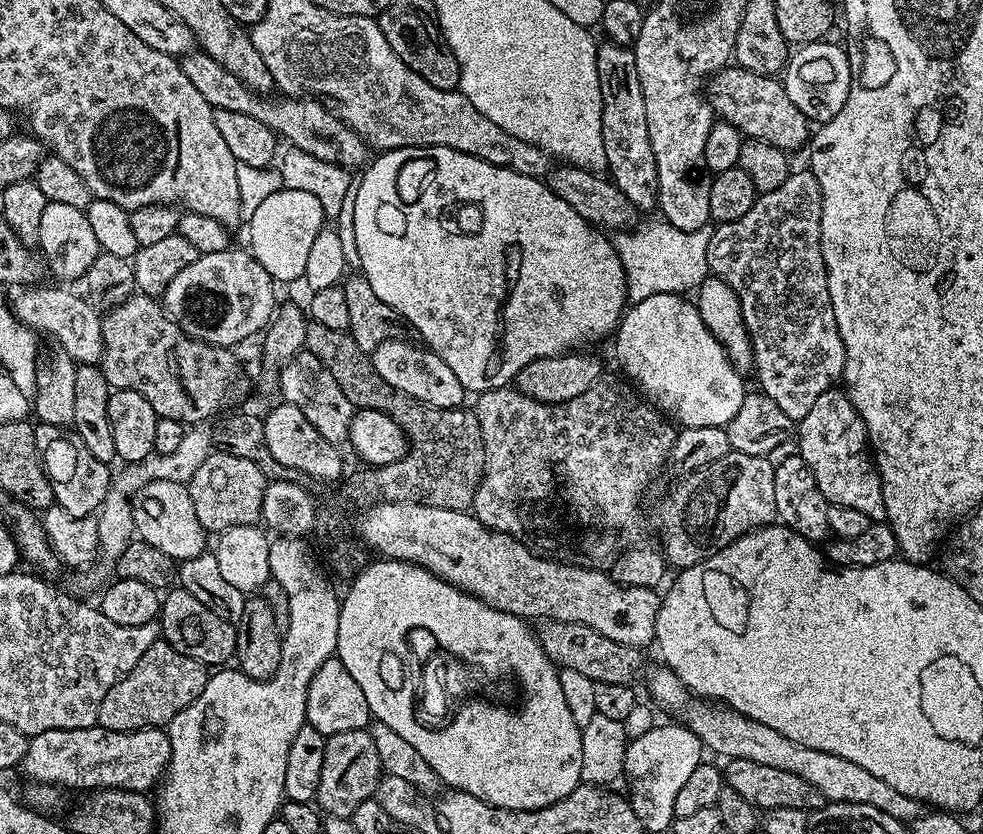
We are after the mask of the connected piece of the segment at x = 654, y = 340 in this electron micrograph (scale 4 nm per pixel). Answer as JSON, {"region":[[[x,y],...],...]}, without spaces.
{"region":[[[650,294],[650,298],[635,301],[620,318],[614,333],[616,340],[616,356],[620,359],[619,371],[665,417],[671,418],[680,428],[694,426],[718,426],[724,428],[738,414],[738,406],[742,406],[742,398],[746,395],[745,377],[730,362],[726,350],[714,338],[714,334],[702,322],[702,314],[695,303],[683,295]]]}

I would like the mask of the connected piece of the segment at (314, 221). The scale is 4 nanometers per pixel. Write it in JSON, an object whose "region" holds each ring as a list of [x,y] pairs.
{"region":[[[281,188],[270,198],[263,199],[254,216],[246,221],[252,257],[270,274],[273,280],[299,281],[304,274],[306,258],[314,238],[326,226],[326,217],[317,198],[303,190]]]}

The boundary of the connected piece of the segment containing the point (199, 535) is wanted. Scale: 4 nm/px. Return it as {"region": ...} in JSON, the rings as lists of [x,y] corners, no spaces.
{"region":[[[155,480],[143,484],[132,501],[132,517],[136,527],[135,535],[150,542],[157,550],[170,554],[170,558],[183,562],[202,554],[206,550],[206,531],[194,514],[194,502],[190,500],[187,484]]]}

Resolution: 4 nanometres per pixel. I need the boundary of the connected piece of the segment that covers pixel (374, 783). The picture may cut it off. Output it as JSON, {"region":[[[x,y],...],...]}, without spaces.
{"region":[[[359,728],[358,730],[342,730],[342,734],[334,734],[326,739],[326,754],[322,757],[322,778],[318,778],[318,794],[315,803],[324,816],[351,817],[362,802],[373,799],[377,795],[376,787],[380,784],[382,769],[378,762],[378,750],[374,747],[371,731]]]}

